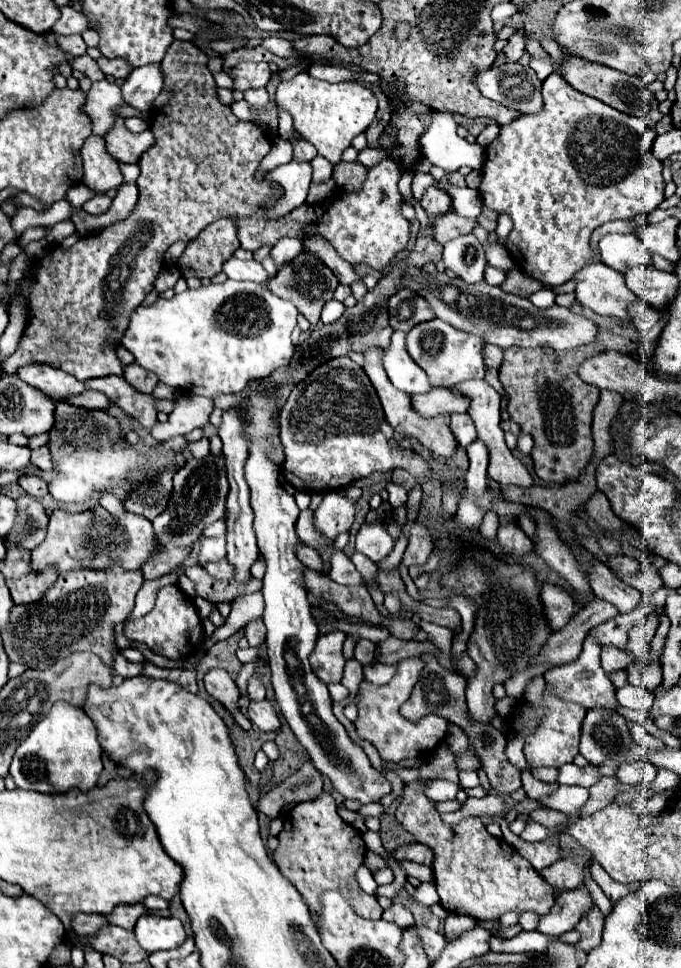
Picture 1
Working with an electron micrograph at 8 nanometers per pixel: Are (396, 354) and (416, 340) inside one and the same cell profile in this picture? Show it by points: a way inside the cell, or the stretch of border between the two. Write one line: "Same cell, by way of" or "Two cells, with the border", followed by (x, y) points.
Two cells, with the border (406, 334), (406, 348), (411, 359), (426, 371), (434, 386)

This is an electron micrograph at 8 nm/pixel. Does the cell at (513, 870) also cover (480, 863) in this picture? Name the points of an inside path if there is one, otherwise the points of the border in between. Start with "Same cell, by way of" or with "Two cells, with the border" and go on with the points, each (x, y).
Same cell, by way of (497, 863)

